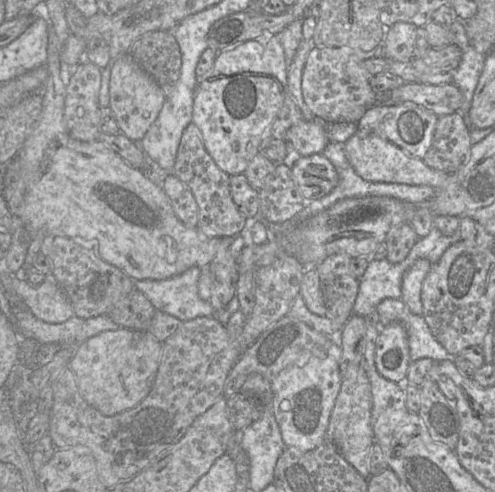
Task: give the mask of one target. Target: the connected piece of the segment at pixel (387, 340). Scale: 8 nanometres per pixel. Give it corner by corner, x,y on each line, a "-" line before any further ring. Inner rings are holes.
393,322
381,327
375,354
378,372
397,383
406,377
410,363
408,335
403,324

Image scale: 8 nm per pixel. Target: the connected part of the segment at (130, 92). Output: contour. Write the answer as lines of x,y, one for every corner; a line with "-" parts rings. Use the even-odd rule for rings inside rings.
126,52
112,62
109,95
109,107
116,117
120,132
134,143
139,143
163,107
165,95
161,87

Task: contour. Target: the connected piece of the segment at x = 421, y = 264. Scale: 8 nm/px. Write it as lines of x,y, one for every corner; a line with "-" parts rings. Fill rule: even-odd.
417,259
404,273
401,285
401,299
415,315
423,314
421,291
424,279
430,271
432,263
425,259

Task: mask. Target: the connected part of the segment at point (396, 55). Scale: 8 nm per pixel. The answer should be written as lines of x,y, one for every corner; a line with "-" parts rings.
397,22
386,27
386,35
381,45
369,56
387,57
407,62
414,57
417,27
411,23

